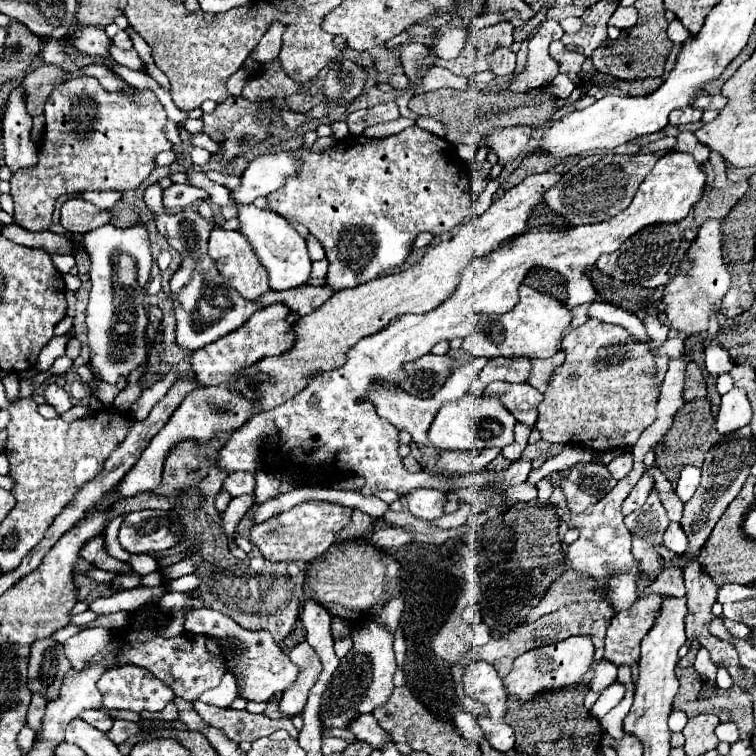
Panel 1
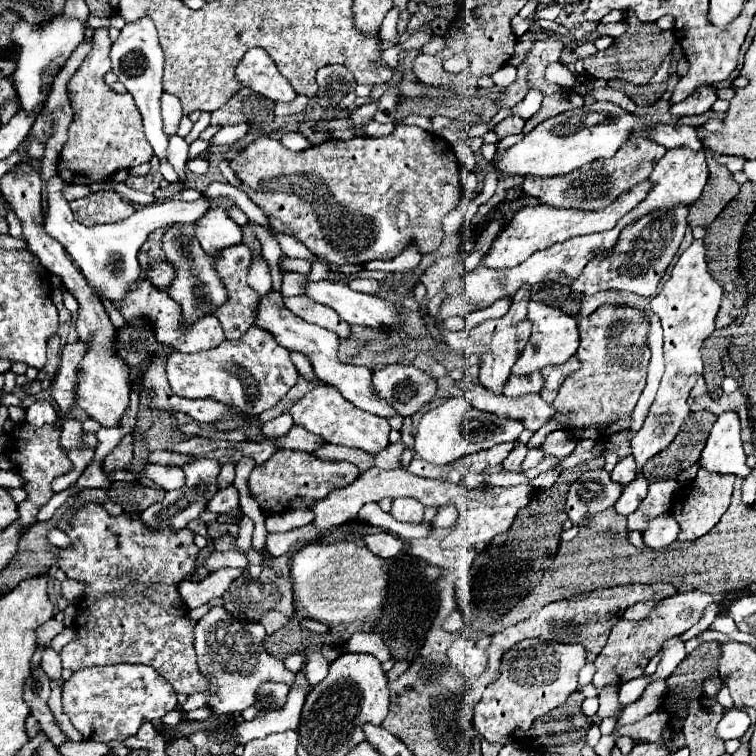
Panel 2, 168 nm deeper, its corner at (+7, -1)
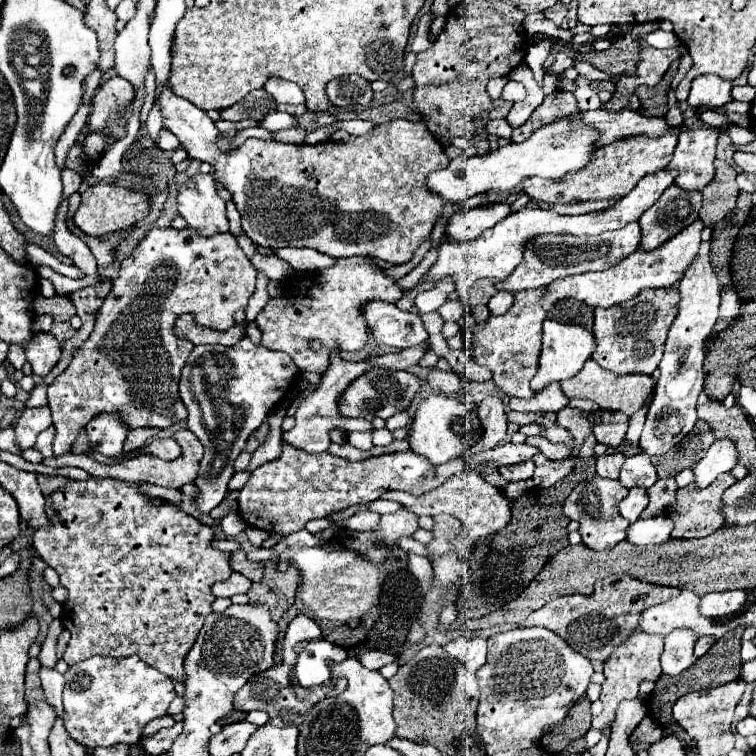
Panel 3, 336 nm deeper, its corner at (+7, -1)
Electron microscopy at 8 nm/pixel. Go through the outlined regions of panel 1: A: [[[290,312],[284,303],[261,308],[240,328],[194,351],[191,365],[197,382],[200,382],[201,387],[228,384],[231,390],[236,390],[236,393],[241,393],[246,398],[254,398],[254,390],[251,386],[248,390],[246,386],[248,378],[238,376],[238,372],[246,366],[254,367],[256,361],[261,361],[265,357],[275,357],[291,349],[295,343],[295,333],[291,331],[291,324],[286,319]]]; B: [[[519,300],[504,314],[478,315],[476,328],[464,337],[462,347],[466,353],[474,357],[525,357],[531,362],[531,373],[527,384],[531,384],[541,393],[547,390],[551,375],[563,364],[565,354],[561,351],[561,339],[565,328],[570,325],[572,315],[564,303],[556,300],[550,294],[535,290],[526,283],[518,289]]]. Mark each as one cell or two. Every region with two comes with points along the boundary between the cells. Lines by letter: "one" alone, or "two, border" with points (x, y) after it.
A: one
B: two, border (560, 351), (556, 351), (547, 357), (533, 357), (529, 359)

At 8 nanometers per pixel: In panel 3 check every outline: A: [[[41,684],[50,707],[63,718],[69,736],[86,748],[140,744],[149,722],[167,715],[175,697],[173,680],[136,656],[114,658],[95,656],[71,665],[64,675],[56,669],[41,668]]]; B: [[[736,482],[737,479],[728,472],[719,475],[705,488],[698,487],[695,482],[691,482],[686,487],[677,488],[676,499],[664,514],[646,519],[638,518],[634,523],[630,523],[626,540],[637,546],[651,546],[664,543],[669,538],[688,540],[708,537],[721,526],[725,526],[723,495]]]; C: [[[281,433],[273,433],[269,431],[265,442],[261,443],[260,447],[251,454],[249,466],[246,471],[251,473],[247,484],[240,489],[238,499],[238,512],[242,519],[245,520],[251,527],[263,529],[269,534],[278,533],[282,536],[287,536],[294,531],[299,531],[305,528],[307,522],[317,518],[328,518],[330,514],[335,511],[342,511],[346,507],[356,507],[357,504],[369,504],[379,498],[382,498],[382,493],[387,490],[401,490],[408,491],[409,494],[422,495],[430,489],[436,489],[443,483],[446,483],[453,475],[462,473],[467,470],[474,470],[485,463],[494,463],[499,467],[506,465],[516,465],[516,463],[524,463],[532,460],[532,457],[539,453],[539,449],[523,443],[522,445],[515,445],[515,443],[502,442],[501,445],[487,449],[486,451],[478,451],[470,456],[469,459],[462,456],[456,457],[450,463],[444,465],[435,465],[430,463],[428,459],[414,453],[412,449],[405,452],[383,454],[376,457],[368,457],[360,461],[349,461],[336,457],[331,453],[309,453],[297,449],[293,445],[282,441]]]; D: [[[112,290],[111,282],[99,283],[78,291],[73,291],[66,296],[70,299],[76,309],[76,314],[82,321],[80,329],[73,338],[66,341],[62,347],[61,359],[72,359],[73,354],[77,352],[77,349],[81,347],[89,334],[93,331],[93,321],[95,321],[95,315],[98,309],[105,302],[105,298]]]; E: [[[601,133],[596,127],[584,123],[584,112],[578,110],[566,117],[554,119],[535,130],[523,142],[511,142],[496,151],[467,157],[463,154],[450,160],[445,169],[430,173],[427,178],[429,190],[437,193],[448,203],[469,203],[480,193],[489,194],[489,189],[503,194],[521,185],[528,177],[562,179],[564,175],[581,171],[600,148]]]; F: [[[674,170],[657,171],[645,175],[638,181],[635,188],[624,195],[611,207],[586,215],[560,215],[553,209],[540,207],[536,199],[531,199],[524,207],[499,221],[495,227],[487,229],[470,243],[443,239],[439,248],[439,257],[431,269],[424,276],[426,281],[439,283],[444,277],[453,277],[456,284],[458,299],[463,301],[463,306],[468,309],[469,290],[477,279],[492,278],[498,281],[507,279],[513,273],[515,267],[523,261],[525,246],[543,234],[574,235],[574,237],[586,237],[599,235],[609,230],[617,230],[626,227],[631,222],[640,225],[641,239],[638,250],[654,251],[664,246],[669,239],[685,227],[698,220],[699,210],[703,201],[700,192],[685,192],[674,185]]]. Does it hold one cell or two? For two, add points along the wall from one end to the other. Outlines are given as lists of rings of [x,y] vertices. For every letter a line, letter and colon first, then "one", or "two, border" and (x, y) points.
A: two, border (64, 675), (61, 691), (62, 717)
B: two, border (664, 513), (673, 524), (670, 531), (671, 537)
C: two, border (282, 441), (280, 443), (281, 452), (276, 458), (260, 464), (250, 472)
D: one
E: one
F: two, border (673, 184), (666, 188), (658, 196), (658, 199), (638, 217), (638, 221)

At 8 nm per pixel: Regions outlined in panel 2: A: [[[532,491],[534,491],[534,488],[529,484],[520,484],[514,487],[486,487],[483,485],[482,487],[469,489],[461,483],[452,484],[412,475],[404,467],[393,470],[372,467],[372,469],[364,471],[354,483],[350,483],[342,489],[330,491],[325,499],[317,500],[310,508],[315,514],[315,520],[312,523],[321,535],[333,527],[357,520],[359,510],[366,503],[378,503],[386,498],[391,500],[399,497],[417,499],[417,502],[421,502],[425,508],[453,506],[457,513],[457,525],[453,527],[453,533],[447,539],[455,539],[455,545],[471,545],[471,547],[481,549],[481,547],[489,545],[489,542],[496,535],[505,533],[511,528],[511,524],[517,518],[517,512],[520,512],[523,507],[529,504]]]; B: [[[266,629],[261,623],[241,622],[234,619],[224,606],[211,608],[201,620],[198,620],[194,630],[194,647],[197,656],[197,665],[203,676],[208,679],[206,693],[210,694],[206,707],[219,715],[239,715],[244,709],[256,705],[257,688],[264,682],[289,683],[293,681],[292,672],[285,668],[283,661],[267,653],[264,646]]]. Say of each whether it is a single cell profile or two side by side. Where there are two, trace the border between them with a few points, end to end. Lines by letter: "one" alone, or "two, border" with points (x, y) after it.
A: one
B: one

